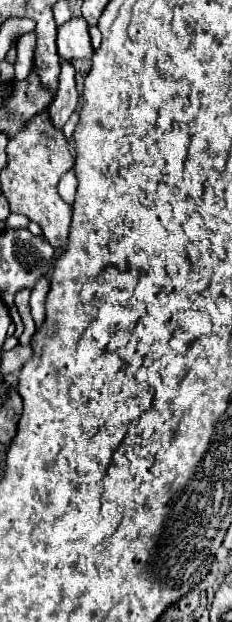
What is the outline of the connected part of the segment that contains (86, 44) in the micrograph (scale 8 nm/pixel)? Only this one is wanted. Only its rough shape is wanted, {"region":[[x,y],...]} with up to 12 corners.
{"region":[[87,22],[57,28],[57,52],[67,62],[93,54]]}

